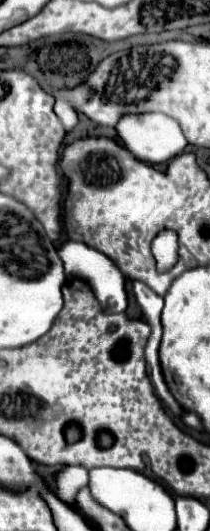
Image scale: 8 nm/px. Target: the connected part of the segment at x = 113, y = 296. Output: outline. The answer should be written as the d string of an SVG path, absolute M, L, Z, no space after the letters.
M65 241L59 249L59 257L65 265L65 274L74 278L83 279L93 289L101 309L105 313L123 313L127 309L127 293L125 293L125 277L119 267L103 253L79 243L79 241Z

